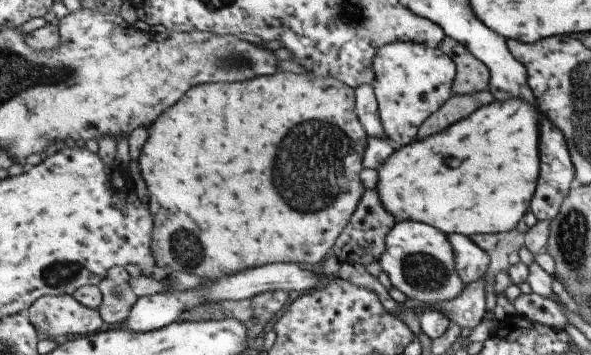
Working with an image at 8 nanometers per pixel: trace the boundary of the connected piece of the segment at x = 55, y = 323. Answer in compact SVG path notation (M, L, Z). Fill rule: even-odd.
M72 294L42 296L27 315L38 332L50 337L92 335L107 328L100 310L80 303Z

